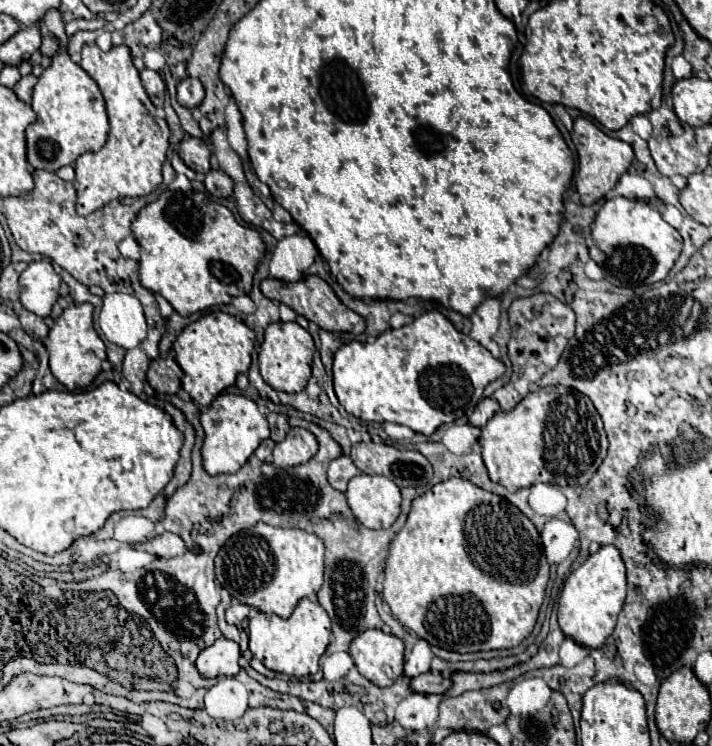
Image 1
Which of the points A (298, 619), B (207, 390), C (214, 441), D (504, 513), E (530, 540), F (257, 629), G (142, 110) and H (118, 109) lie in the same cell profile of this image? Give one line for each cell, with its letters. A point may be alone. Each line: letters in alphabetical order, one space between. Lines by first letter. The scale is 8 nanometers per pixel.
A F
B
C
D E
G H

